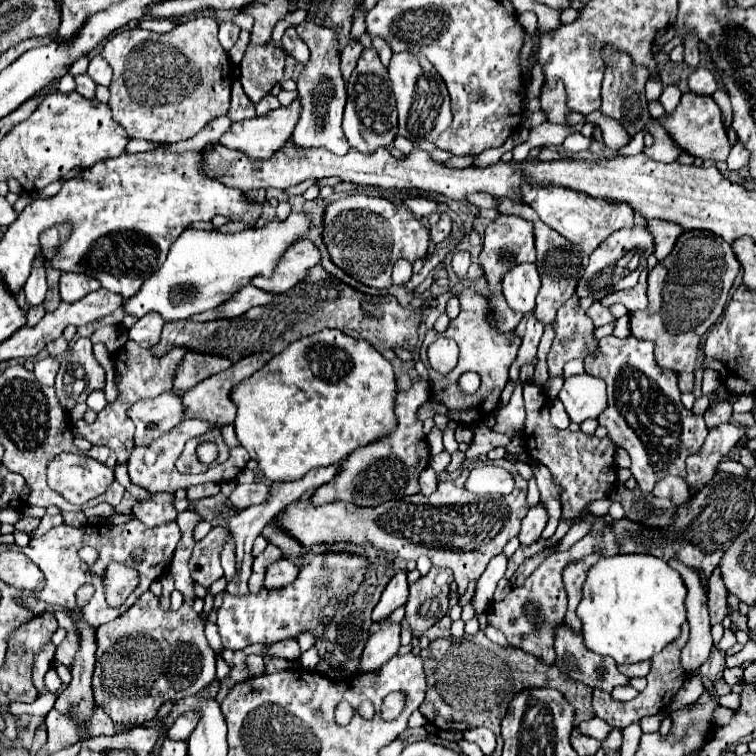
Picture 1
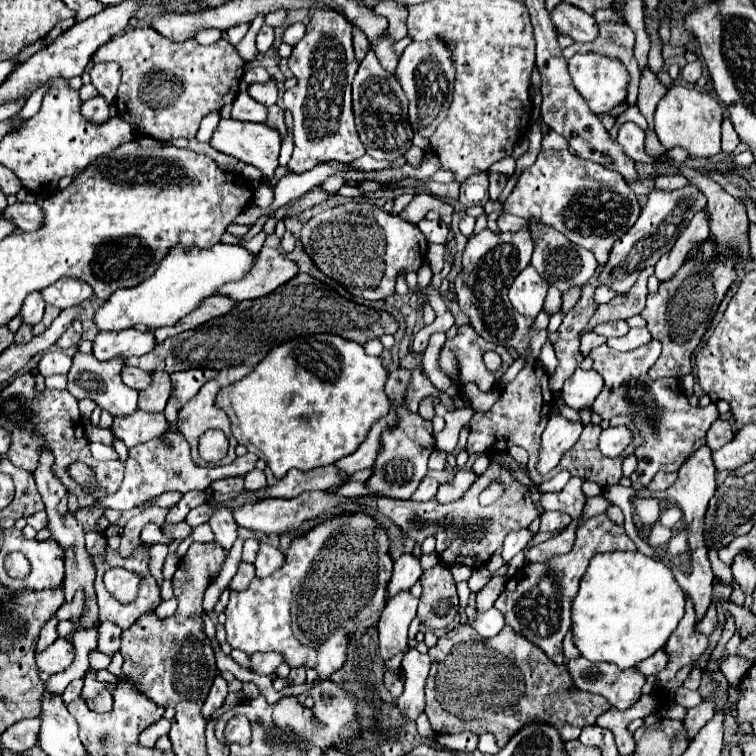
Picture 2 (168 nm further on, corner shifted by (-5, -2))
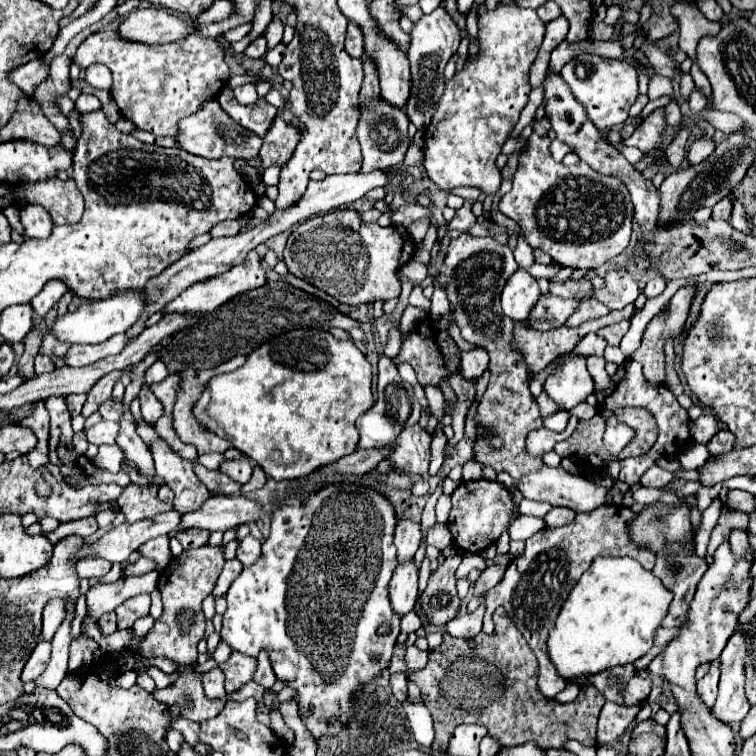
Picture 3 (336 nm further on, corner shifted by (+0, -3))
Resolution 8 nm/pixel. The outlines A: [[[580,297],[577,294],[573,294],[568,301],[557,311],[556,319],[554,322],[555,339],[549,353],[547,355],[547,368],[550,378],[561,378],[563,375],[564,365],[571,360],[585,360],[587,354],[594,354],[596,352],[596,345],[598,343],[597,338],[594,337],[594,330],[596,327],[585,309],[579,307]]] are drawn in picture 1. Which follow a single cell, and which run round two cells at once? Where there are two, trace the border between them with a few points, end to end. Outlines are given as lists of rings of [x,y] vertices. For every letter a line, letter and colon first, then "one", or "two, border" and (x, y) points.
A: one

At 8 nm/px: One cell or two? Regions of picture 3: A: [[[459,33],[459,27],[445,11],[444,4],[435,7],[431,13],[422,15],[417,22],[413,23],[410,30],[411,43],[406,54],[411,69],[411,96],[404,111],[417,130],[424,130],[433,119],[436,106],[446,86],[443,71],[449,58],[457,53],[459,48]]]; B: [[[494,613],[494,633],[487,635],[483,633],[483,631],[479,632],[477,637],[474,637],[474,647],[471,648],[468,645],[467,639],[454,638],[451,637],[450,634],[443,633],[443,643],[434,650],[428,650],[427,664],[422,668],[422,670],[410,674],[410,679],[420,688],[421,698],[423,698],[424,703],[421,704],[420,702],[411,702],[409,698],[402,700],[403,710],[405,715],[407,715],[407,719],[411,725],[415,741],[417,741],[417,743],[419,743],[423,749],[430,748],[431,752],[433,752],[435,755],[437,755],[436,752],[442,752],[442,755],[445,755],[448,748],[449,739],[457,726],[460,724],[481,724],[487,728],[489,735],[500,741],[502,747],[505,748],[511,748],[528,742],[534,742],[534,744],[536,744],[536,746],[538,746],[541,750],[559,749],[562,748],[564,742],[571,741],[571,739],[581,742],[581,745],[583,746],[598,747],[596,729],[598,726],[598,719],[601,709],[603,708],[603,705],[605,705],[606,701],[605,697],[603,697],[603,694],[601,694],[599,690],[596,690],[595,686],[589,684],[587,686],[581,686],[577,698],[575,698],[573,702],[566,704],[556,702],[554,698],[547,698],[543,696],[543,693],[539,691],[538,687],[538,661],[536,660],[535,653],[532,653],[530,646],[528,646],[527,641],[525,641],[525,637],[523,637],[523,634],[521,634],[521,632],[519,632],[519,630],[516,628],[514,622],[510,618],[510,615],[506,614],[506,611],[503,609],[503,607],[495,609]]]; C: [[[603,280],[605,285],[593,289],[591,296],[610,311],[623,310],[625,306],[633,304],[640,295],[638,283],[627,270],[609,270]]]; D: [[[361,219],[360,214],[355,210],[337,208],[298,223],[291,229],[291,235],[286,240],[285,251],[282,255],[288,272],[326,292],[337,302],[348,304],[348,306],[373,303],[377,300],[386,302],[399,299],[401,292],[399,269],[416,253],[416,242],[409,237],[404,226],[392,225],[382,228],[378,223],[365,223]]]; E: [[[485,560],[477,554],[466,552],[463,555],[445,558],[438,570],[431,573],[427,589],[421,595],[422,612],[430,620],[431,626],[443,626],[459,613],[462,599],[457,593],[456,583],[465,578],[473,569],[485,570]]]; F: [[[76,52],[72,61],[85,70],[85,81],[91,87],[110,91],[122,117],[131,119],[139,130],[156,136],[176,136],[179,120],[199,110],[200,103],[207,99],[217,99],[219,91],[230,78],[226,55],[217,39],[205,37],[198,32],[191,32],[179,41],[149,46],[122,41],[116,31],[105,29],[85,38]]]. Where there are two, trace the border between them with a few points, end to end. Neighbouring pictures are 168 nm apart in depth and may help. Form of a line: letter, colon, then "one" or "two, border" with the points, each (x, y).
A: one
B: two, border (424, 704), (433, 723), (433, 739), (429, 744), (430, 747)
C: one
D: one
E: two, border (462, 555), (461, 562), (454, 572), (454, 578), (457, 581)
F: two, border (84, 69), (93, 63), (102, 63), (111, 74), (110, 90)

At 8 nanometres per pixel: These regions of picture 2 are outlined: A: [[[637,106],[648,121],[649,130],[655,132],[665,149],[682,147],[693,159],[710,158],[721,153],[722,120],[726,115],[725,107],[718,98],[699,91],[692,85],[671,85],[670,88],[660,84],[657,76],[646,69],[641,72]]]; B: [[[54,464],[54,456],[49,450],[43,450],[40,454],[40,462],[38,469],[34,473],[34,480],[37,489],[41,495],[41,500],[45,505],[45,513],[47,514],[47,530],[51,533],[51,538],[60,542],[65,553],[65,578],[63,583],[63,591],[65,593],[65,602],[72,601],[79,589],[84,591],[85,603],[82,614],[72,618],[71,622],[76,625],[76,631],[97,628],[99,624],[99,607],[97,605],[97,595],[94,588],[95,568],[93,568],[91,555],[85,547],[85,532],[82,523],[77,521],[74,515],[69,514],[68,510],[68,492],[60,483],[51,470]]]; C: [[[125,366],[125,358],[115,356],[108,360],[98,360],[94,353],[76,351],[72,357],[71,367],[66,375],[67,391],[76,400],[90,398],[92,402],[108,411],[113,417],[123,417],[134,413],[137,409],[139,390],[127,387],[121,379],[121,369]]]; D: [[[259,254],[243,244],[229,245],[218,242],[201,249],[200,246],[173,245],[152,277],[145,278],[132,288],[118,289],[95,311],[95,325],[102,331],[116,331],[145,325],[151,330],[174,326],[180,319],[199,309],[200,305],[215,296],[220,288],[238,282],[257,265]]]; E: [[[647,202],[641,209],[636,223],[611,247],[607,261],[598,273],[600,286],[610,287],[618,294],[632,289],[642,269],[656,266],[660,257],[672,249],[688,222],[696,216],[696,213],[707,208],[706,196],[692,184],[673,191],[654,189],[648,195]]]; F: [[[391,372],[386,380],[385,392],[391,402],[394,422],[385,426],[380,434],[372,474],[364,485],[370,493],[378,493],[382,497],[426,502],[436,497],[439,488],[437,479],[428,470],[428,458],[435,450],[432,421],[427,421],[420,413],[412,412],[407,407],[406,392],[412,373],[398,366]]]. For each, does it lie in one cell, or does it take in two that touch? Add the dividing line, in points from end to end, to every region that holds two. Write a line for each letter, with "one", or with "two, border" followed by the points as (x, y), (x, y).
A: two, border (668, 88), (655, 106), (652, 130)
B: one
C: one
D: one
E: one
F: two, border (430, 474), (419, 483), (411, 495), (411, 499)

